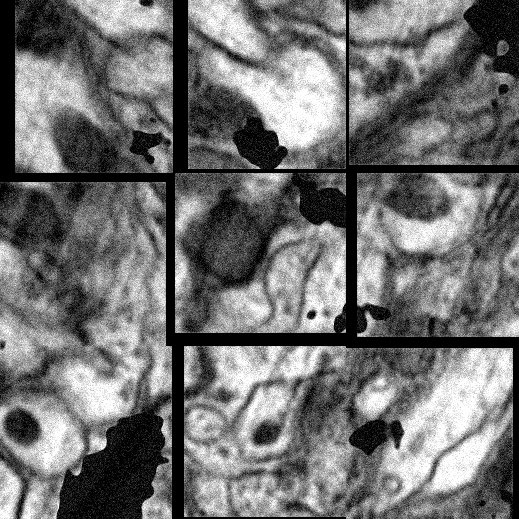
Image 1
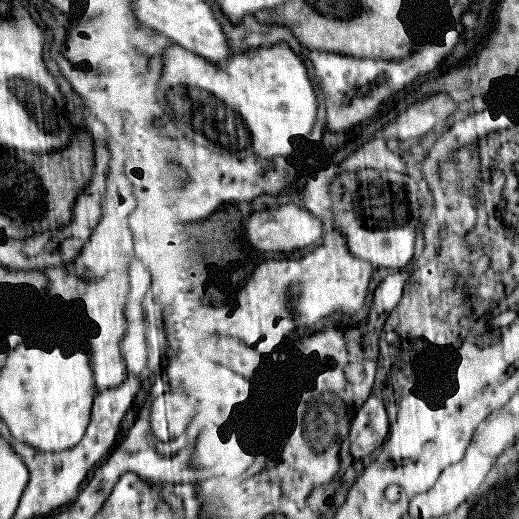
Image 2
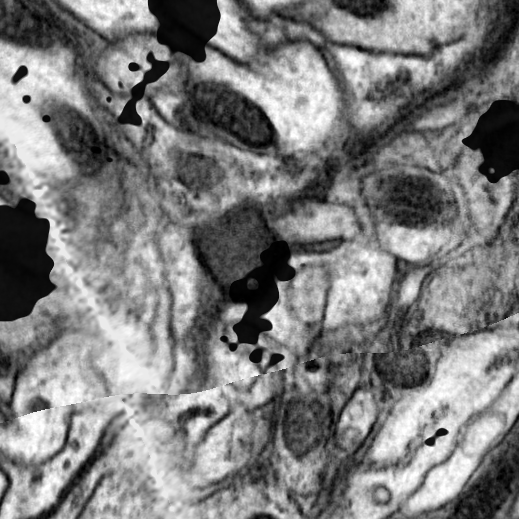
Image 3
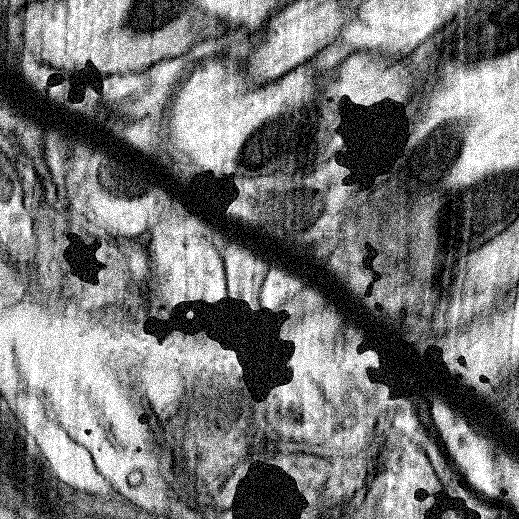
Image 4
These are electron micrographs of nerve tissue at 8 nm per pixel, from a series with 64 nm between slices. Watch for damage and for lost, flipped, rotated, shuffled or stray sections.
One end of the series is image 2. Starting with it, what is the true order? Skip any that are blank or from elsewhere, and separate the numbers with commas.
2, 3, 4, 1

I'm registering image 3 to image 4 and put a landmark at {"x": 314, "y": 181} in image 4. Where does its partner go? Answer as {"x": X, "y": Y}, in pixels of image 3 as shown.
{"x": 188, "y": 148}

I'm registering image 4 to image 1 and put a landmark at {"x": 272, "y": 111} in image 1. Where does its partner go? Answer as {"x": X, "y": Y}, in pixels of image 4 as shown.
{"x": 234, "y": 138}

